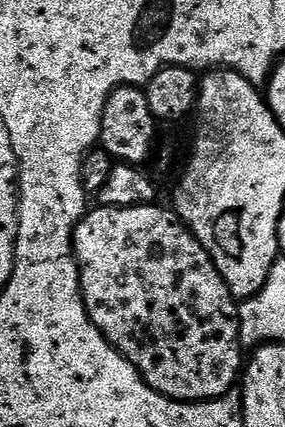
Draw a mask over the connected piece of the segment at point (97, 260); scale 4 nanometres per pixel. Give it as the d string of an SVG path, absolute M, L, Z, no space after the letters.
M162 204L153 206L99 205L97 209L87 212L79 220L78 227L74 229L74 258L78 262L78 277L82 279L82 299L92 324L96 324L96 328L100 328L100 332L106 340L112 343L140 371L142 379L156 393L163 394L166 398L172 398L179 402L204 402L231 393L244 370L244 354L242 358L244 347L238 341L239 303L236 301L234 293L228 288L226 281L220 276L210 254L200 244L200 240L173 209L165 210Z

